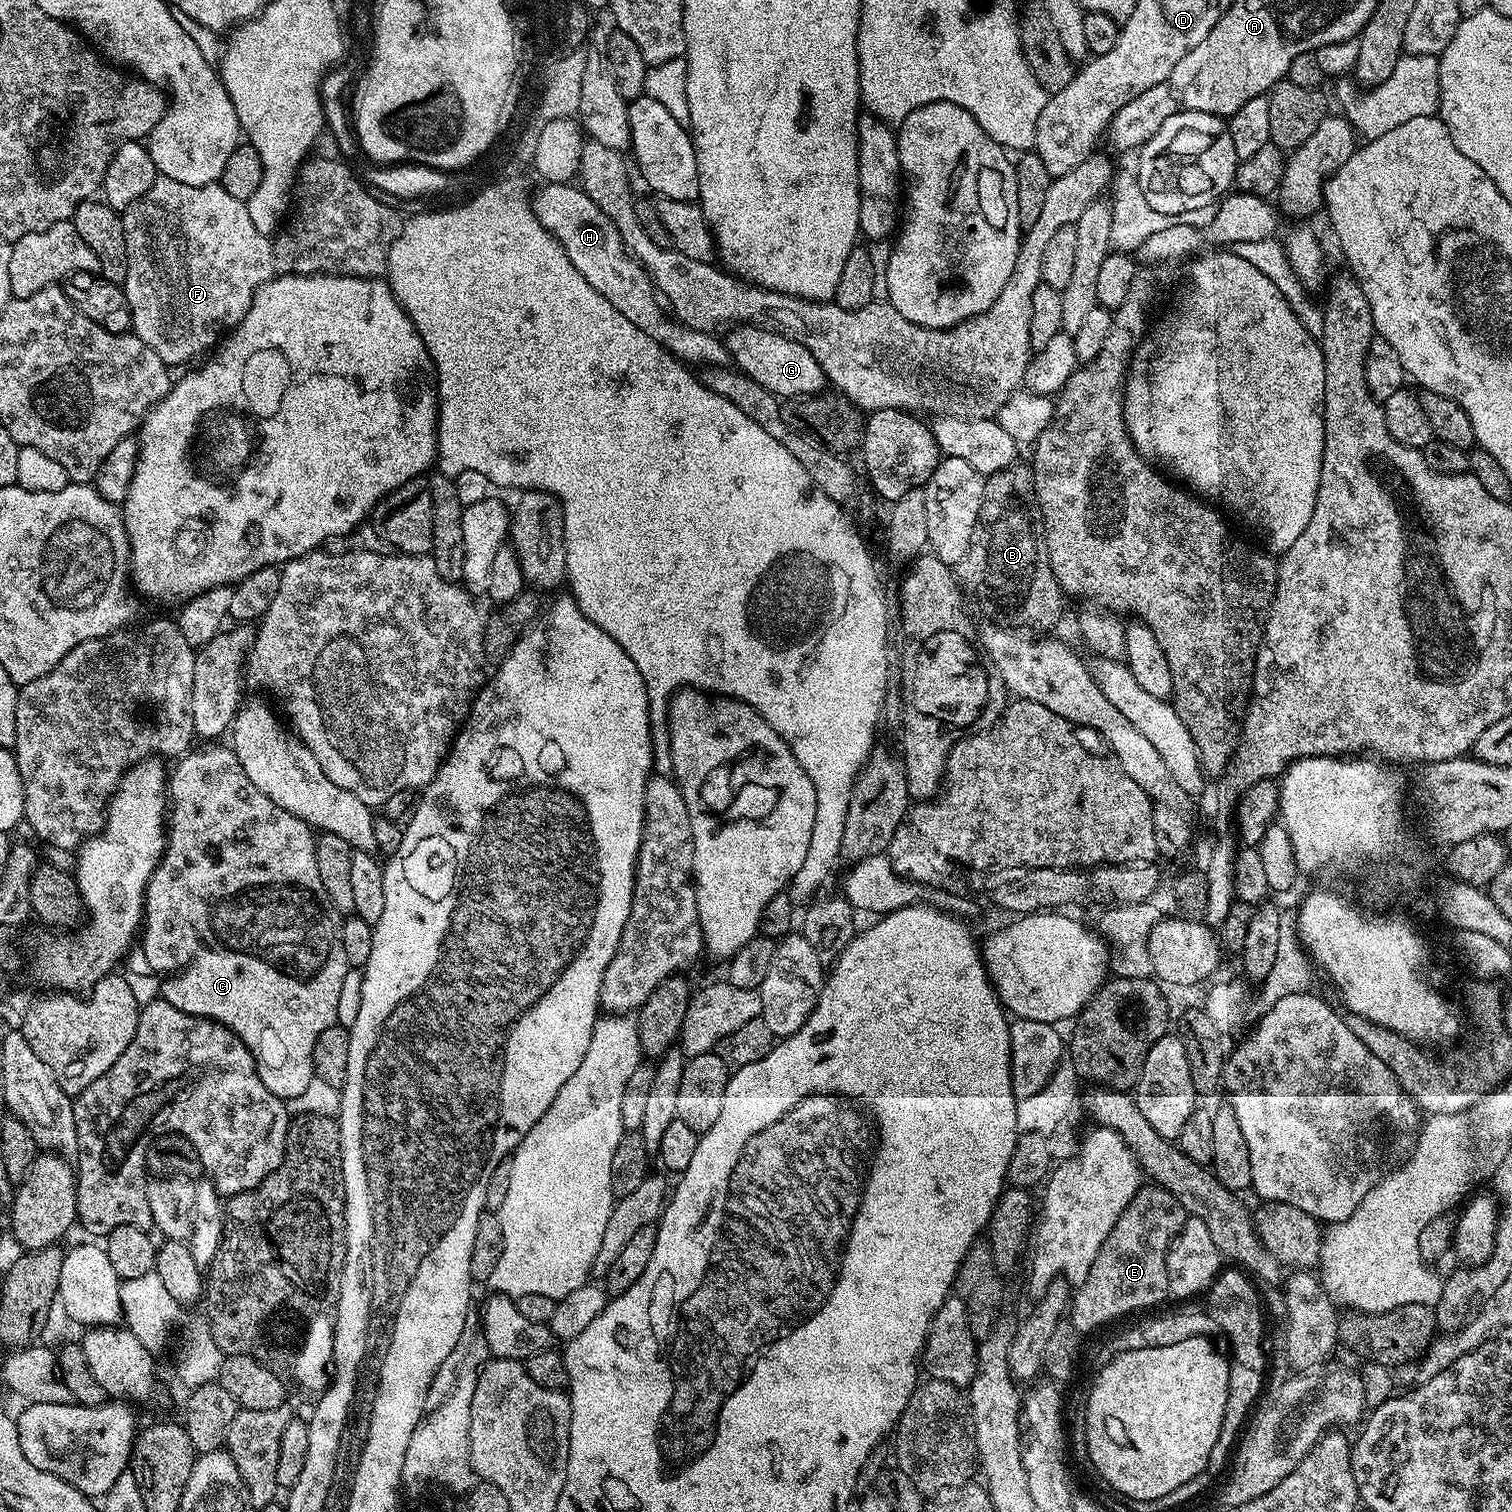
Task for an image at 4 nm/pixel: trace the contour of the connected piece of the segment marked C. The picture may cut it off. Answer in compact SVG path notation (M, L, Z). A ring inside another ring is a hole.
M204 746L208 748L197 747L195 750L189 750L175 761L176 769L171 769L170 777L166 782L166 796L170 801L170 819L166 824L166 843L164 845L164 857L160 859L160 865L154 870L154 874L150 878L150 882L144 891L144 919L142 921L142 940L144 936L144 960L148 963L148 968L154 975L160 979L159 995L166 1001L170 1002L170 1006L174 1006L178 1010L182 1010L191 1016L203 1016L206 1020L215 1020L217 1024L225 1024L235 1036L240 1037L256 1060L256 1073L262 1078L262 1082L266 1086L266 1090L270 1090L270 1094L274 1094L279 1100L285 1102L294 1102L302 1094L306 1094L306 1086L310 1086L310 1082L314 1078L312 1071L312 1055L314 1054L314 1042L318 1042L318 1034L322 1034L322 1030L326 1030L330 1025L337 1023L336 1015L338 1014L338 994L341 993L342 980L346 977L349 970L346 962L346 953L342 950L342 923L341 913L337 912L336 907L330 902L330 898L326 898L326 890L322 890L322 878L318 878L318 862L314 862L314 846L316 845L316 836L313 829L308 827L306 822L302 822L294 814L290 814L286 810L282 810L282 806L278 806L274 802L270 802L270 798L266 798L266 794L262 794L262 790L258 790L258 786L254 786L254 782L250 782L250 778L246 778L246 770L242 770L242 762L238 762L238 758L233 754L231 747L212 748L216 746Z

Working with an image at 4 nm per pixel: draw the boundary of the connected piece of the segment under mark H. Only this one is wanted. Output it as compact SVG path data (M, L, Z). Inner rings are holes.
M572 182L545 183L543 187L536 200L534 196L536 217L544 229L564 247L570 262L578 274L590 282L590 286L594 286L624 318L629 319L644 334L650 335L650 338L683 363L694 362L705 367L723 367L729 363L727 343L721 337L718 339L703 329L687 328L674 320L664 321L656 304L658 298L653 281L647 271L624 247L620 232L585 194L583 188Z

